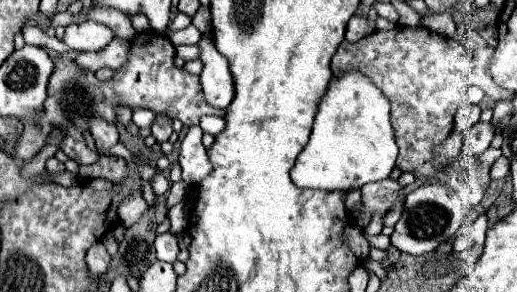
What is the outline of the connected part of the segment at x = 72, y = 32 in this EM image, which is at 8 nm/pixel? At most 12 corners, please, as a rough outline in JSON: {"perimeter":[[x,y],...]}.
{"perimeter":[[94,21],[68,25],[62,41],[74,51],[100,51],[114,33]]}

